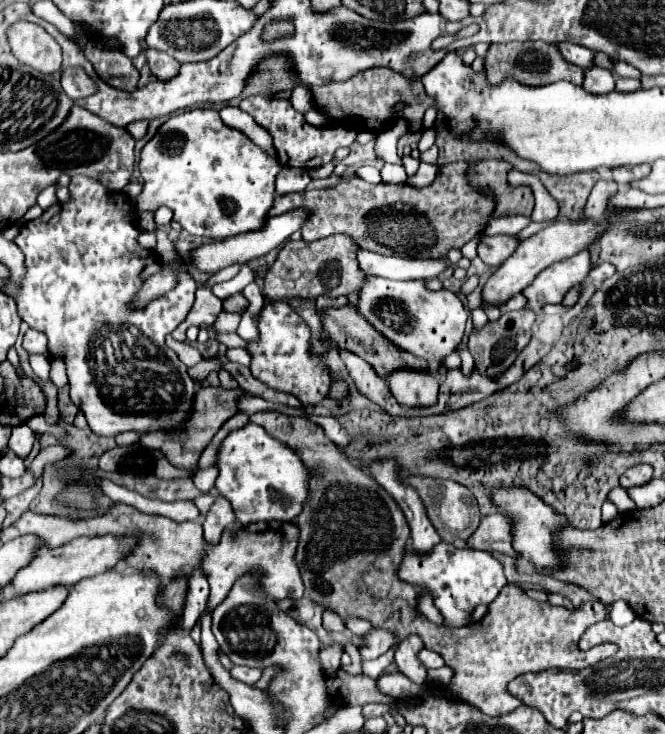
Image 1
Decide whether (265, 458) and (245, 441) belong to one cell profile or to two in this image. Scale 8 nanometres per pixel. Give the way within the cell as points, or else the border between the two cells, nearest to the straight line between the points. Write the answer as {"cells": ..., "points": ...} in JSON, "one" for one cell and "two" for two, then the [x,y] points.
{"cells":"one","points":[[253,453]]}

